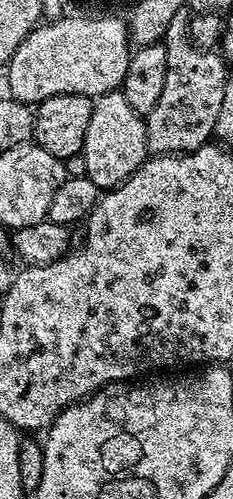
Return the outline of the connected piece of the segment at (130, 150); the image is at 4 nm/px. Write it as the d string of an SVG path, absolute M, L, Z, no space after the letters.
M123 90L107 91L105 95L95 96L82 154L86 157L84 173L90 181L94 181L96 187L111 189L122 185L149 158L144 120L145 116L130 109Z

